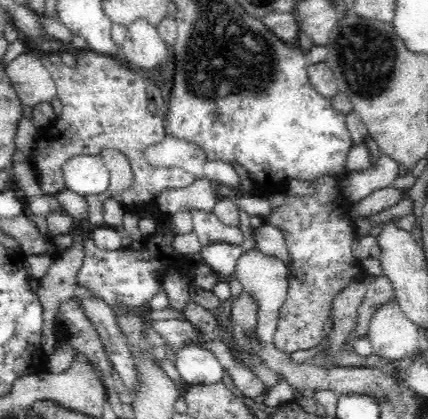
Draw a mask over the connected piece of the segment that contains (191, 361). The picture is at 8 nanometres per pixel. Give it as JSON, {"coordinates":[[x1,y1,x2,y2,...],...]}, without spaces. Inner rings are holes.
{"coordinates":[[200,345,190,347,178,347,176,351,176,367,186,381,186,385,198,385,198,383,218,383,224,375,224,367,220,359,212,351,200,349]]}

